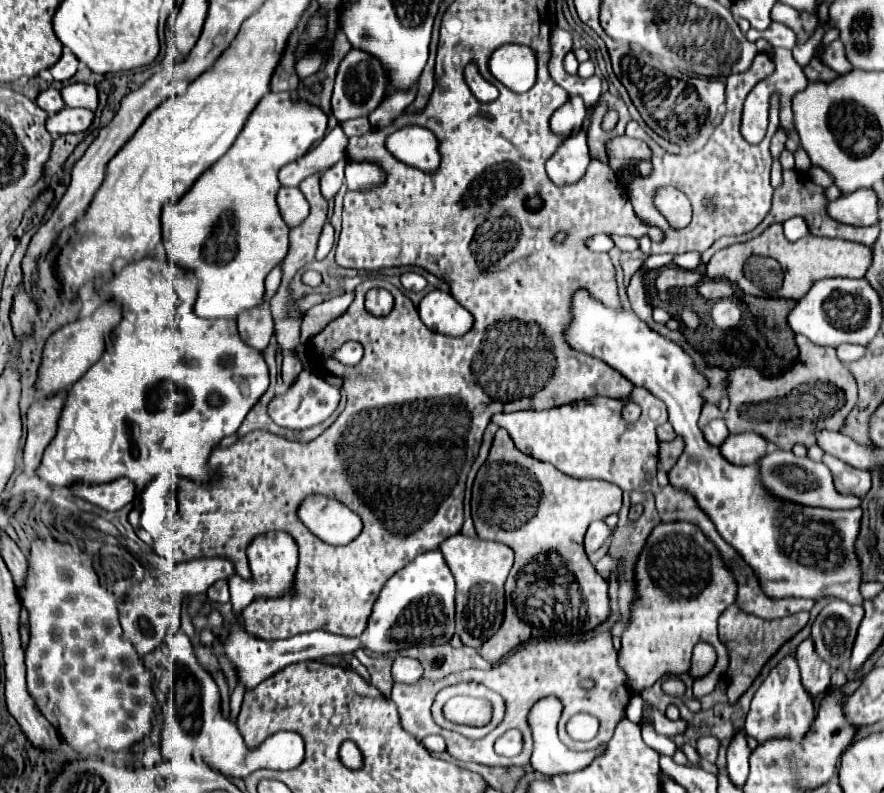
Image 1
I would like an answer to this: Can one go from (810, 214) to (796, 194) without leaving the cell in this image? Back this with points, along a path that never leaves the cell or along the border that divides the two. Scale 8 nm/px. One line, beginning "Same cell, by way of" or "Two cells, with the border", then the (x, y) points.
Same cell, by way of (798, 207)

